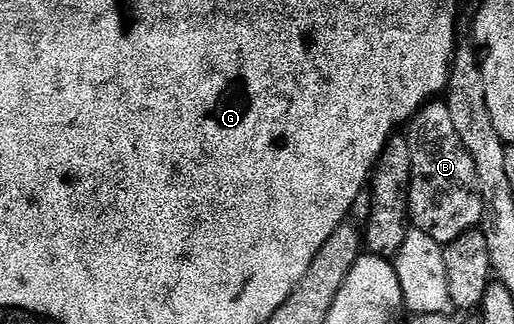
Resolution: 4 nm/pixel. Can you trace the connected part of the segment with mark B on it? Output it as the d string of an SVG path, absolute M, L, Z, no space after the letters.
M444 101L427 103L415 116L414 123L417 124L417 137L414 137L413 179L409 195L411 224L437 243L445 245L466 231L475 230L485 218L485 199L479 173Z

